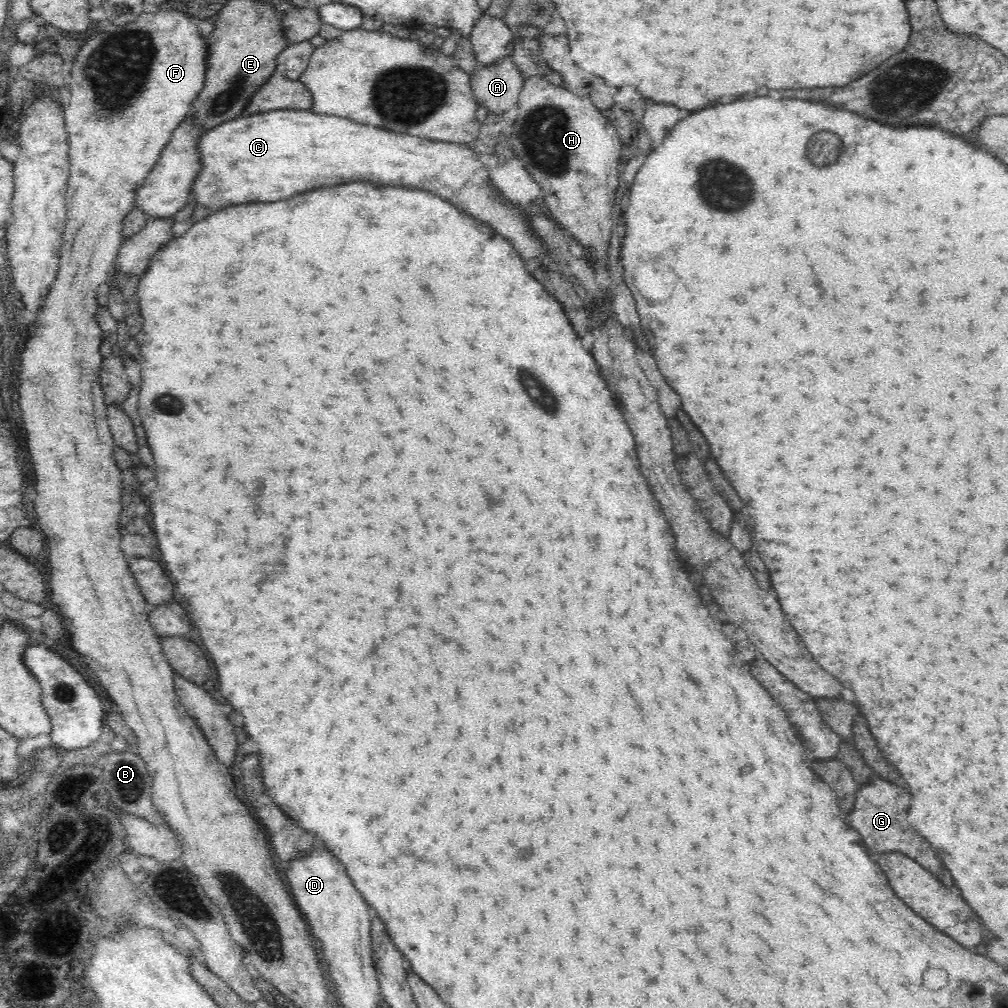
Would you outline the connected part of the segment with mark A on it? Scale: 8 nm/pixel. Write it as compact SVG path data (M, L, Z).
M508 54L478 67L470 82L477 104L485 105L490 111L504 113L519 102L525 79L512 54Z

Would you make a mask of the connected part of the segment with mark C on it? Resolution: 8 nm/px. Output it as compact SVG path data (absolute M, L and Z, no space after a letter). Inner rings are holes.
M284 109L228 120L218 128L203 132L197 146L202 168L192 182L192 190L187 199L204 208L218 210L234 204L276 202L280 198L288 198L296 192L304 192L316 186L342 184L348 180L364 178L380 184L418 186L436 192L438 196L456 204L460 210L488 222L496 232L510 238L522 258L530 258L538 252L545 253L539 240L525 226L525 218L515 210L516 203L512 203L504 194L497 194L499 189L493 190L487 168L475 157L473 150L468 150L459 143L431 141L404 133L388 132L366 124L342 120L338 116L322 116L311 110Z

